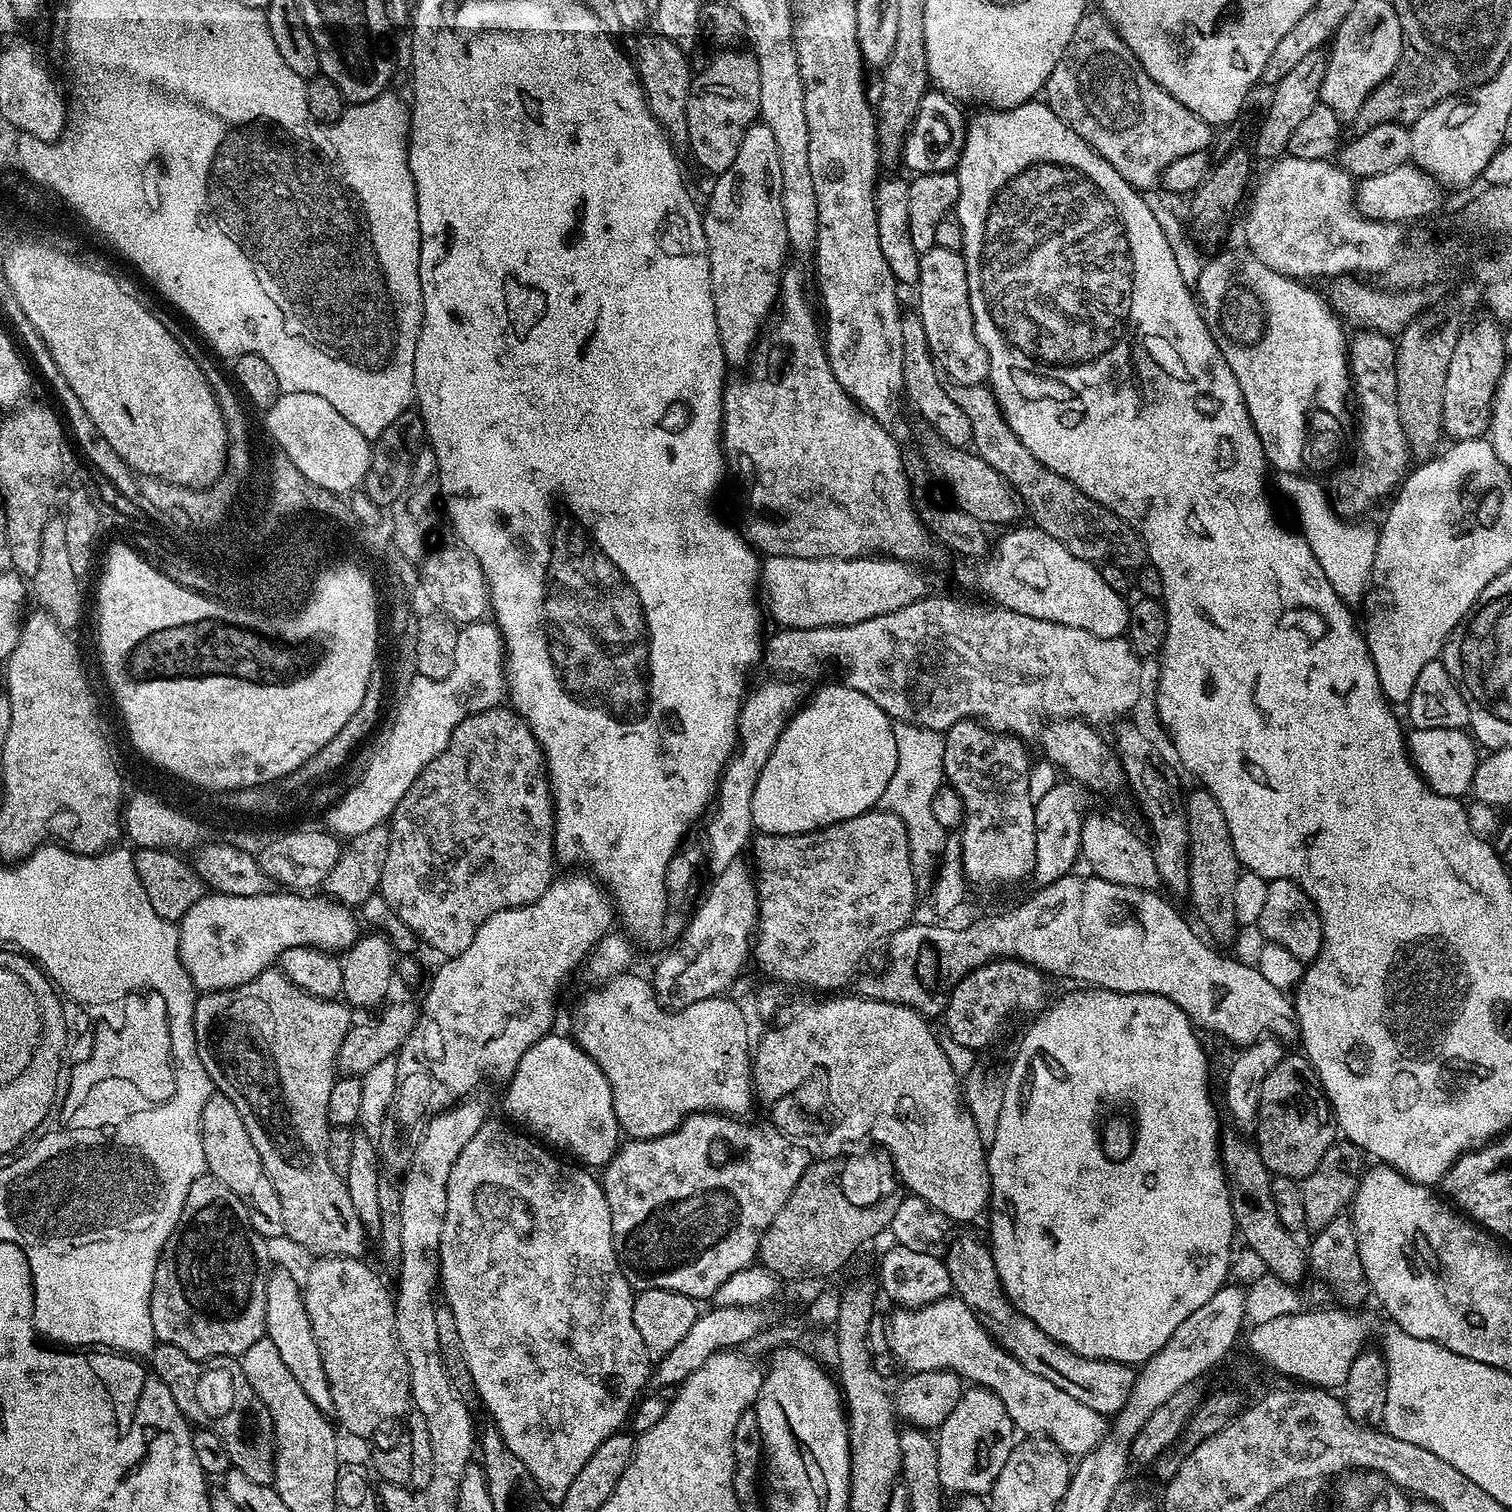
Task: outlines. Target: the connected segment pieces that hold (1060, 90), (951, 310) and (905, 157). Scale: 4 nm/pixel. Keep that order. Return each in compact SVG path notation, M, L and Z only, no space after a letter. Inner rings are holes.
M1086 14L1082 22L1078 22L1078 30L1074 30L1074 38L1070 38L1070 46L1062 50L1062 58L1058 58L1058 66L1044 83L1042 93L1050 110L1074 130L1092 147L1130 186L1137 190L1151 190L1161 183L1166 166L1186 154L1203 152L1213 143L1214 128L1202 118L1198 118L1182 102L1178 102L1134 58L1130 46L1122 42L1113 24L1103 14Z
M939 247L920 253L920 278L915 288L917 308L915 311L922 322L922 330L926 330L926 342L932 351L932 359L936 361L939 371L949 381L952 379L953 385L956 386L984 384L988 378L988 355L982 342L978 342L978 334L974 330L974 318L970 310L970 294L966 282L966 262L963 255L954 249Z
M929 90L924 93L924 97L918 102L912 124L904 135L904 145L900 148L900 160L909 168L909 173L946 172L955 169L956 161L960 159L960 147L964 144L966 127L966 118L960 114L960 108L961 105L945 92Z

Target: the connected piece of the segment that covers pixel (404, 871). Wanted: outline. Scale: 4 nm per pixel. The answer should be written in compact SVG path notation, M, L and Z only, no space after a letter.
M501 706L491 708L485 712L479 712L468 716L450 734L450 742L434 762L418 774L414 786L406 790L406 794L398 802L390 817L390 850L386 853L386 867L382 869L382 878L378 893L389 903L390 910L394 912L413 931L419 943L429 944L436 952L441 952L441 957L447 958L462 954L470 942L474 942L474 934L478 934L478 926L489 920L494 914L498 914L507 908L521 908L546 894L546 890L557 875L558 861L556 858L556 810L552 806L552 786L548 779L548 770L544 762L544 751L540 743L534 738L528 723L511 707Z

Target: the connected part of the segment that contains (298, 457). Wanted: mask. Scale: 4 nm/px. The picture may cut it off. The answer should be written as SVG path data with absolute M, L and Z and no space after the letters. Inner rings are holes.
M285 392L280 394L271 409L266 412L268 418L268 432L273 436L275 447L285 451L294 466L302 474L314 482L315 486L322 486L325 490L330 490L337 494L347 494L363 485L366 478L366 470L370 470L370 458L372 457L372 444L326 398L318 398L318 394L302 394L301 392Z

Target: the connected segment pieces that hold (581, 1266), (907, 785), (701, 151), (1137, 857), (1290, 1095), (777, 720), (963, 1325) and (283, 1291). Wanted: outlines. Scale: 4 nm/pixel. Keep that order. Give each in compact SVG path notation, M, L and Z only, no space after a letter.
M490 1118L479 1128L478 1134L466 1144L458 1156L447 1179L446 1218L442 1222L440 1239L440 1276L438 1288L444 1292L443 1303L458 1322L458 1338L462 1338L464 1361L470 1370L470 1378L476 1387L478 1400L488 1407L491 1423L495 1424L502 1442L510 1453L522 1460L526 1470L533 1476L545 1500L558 1502L570 1490L570 1482L578 1478L578 1470L590 1462L590 1454L606 1442L615 1432L621 1431L629 1419L634 1405L649 1387L654 1372L654 1361L634 1326L633 1288L626 1282L612 1241L610 1206L606 1202L603 1183L589 1169L577 1163L560 1160L553 1151L539 1141Z
M897 723L892 734L898 760L879 803L883 811L893 812L903 822L908 835L912 873L916 875L917 885L924 886L928 879L933 879L938 868L938 857L946 848L946 829L938 822L938 818L934 818L932 809L933 796L945 783L942 766L944 738L941 733L932 732L928 728L917 728L915 724Z
M720 50L720 53L701 70L691 77L689 97L686 98L686 118L689 122L687 147L692 148L692 156L713 177L721 176L730 170L730 162L738 155L738 146L751 124L757 123L760 115L760 75L758 62L751 51Z
M1087 815L1080 835L1081 857L1088 862L1089 871L1104 881L1130 885L1148 891L1157 889L1160 875L1154 863L1151 847L1126 825L1104 816Z
M1297 1054L1285 1055L1268 1074L1265 1081L1262 1082L1261 1097L1258 1101L1258 1112L1256 1123L1254 1125L1255 1146L1260 1151L1262 1162L1268 1168L1273 1176L1285 1176L1291 1180L1305 1180L1322 1162L1322 1154L1338 1139L1338 1129L1335 1123L1330 1122L1333 1119L1332 1109L1326 1097L1324 1097L1324 1087L1321 1086L1316 1072L1312 1069L1312 1064L1307 1056Z
M772 679L776 680L754 689L753 692L751 689L745 695L744 703L740 705L740 717L736 723L735 747L720 774L714 793L714 803L711 805L706 816L706 823L703 825L704 832L708 835L708 868L709 873L712 874L726 870L726 866L741 855L740 851L743 848L745 851L754 832L752 794L758 774L762 770L762 766L766 766L766 762L778 742L780 731L788 724L788 717L801 707L806 696L803 686L795 679Z
M953 1294L944 1296L938 1302L930 1302L921 1308L895 1309L892 1321L886 1324L886 1344L891 1353L909 1373L913 1372L954 1372L957 1376L973 1385L989 1388L1000 1397L1002 1406L1006 1406L1006 1414L1010 1414L1013 1429L1020 1428L1032 1438L1047 1438L1054 1441L1069 1458L1079 1458L1097 1448L1110 1431L1109 1421L1103 1420L1101 1413L1090 1406L1082 1406L1078 1398L1070 1398L1066 1390L1058 1390L1054 1382L1046 1382L1038 1374L1026 1370L1017 1360L1000 1347L982 1325L975 1312Z
M273 1267L266 1282L266 1322L265 1337L274 1342L278 1354L282 1354L282 1363L286 1370L294 1374L294 1382L302 1386L302 1391L318 1410L325 1414L334 1413L334 1396L330 1394L330 1384L326 1382L326 1372L322 1370L322 1354L318 1350L318 1342L314 1338L314 1330L310 1326L310 1318L306 1314L304 1294L301 1281L288 1268Z

